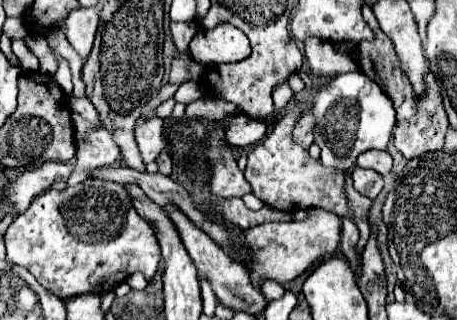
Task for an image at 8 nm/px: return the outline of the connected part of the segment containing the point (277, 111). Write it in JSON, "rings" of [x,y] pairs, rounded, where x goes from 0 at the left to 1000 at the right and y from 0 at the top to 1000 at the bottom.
{"rings":[[[628,250],[604,269],[604,281],[597,281],[595,306],[600,319],[600,344],[595,344],[595,356],[591,356],[582,375],[604,375],[604,369],[617,356],[617,344],[626,338],[626,325],[635,319],[635,306],[639,306],[639,281],[635,281]]]}

